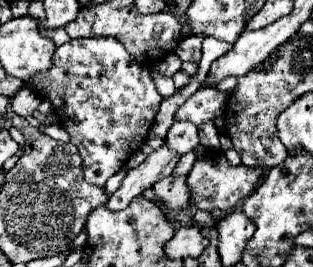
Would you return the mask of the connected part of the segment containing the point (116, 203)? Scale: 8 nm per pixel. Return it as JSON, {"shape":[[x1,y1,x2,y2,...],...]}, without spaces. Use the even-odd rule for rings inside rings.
{"shape":[[167,144,153,150,153,154,149,154,143,164,139,164,137,168,127,172,127,176,121,182,119,190,111,194,111,198,107,202,107,208,113,208,113,210,127,208,129,202,135,196,139,196,145,188,151,188,161,178,171,176,171,172,173,172,175,164,179,162,179,158,181,156,177,152,173,152,171,148,167,148]]}

